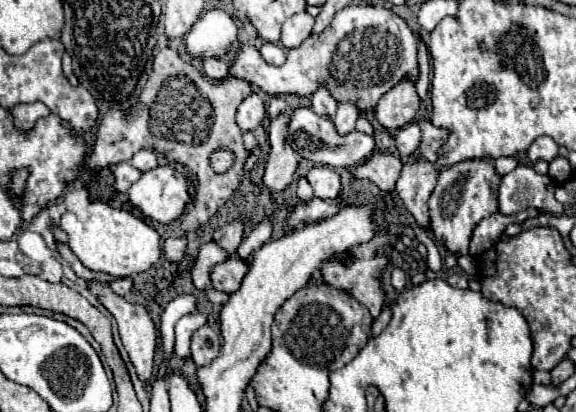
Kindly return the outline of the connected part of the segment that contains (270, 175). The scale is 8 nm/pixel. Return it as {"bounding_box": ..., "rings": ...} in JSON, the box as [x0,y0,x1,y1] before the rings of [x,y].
{"bounding_box":[262,108,298,194],"rings":[[[286,108],[276,120],[270,122],[270,128],[268,128],[272,152],[266,160],[266,170],[264,170],[262,182],[270,190],[270,194],[284,192],[286,186],[290,186],[294,176],[296,176],[298,162],[294,158],[292,148],[288,148],[288,144],[286,144],[288,116],[290,114],[292,114],[292,108]]]}

